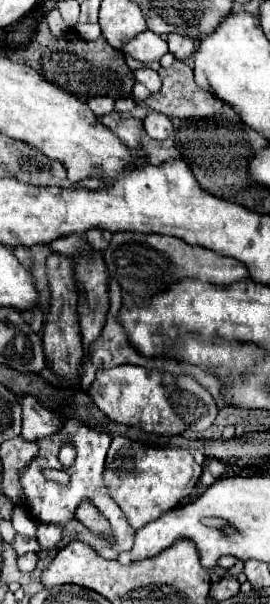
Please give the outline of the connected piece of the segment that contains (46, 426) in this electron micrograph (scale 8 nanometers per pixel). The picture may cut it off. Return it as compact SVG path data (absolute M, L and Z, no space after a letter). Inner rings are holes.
M22 395L20 405L22 405L22 437L26 441L38 441L46 435L60 431L62 427L60 419L44 405L40 405L36 397Z

